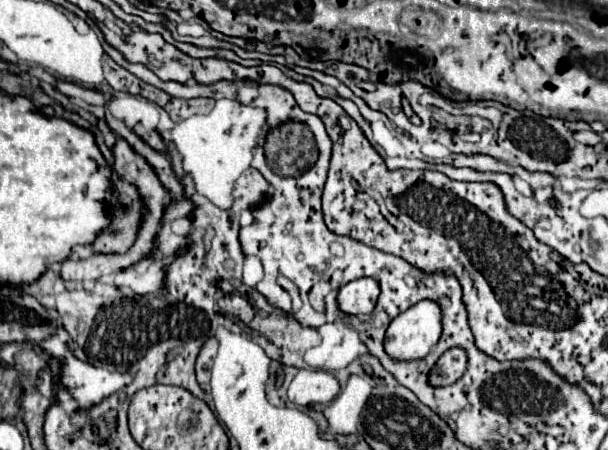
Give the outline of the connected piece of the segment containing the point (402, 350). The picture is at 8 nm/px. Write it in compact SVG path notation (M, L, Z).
M422 300L398 314L384 340L384 350L394 360L424 358L430 348L440 340L442 312L434 300Z

